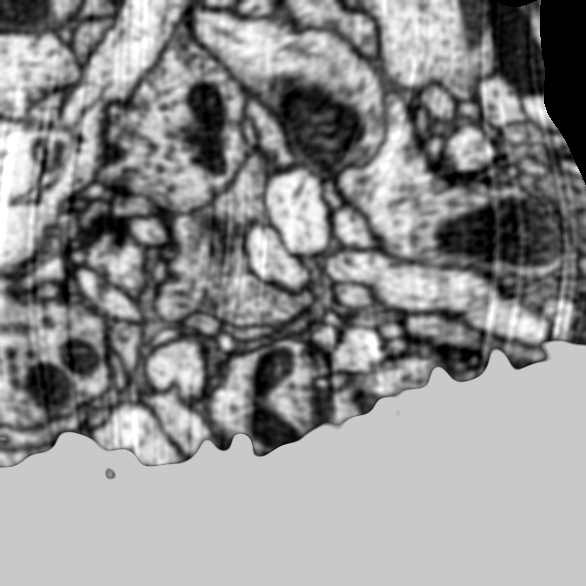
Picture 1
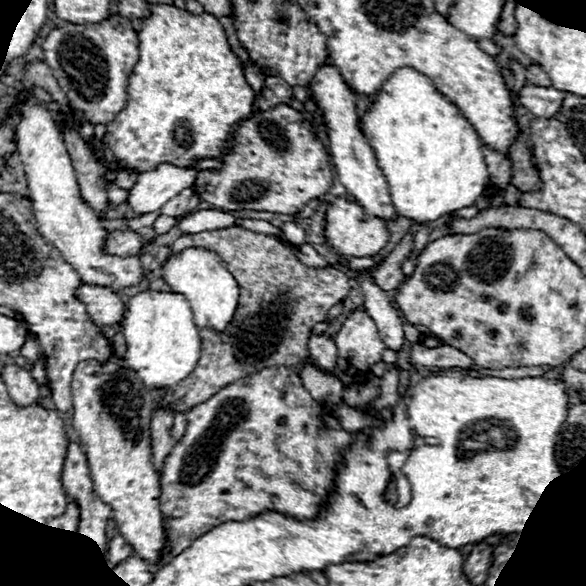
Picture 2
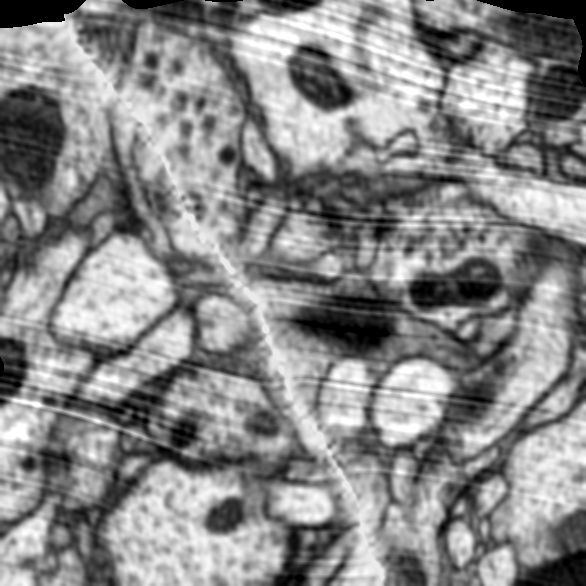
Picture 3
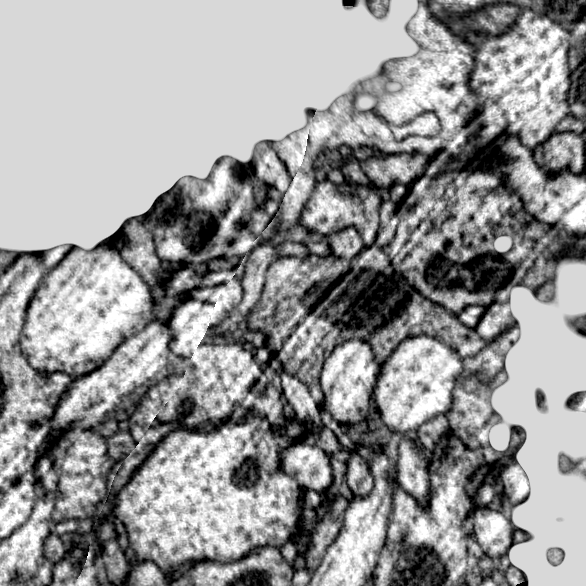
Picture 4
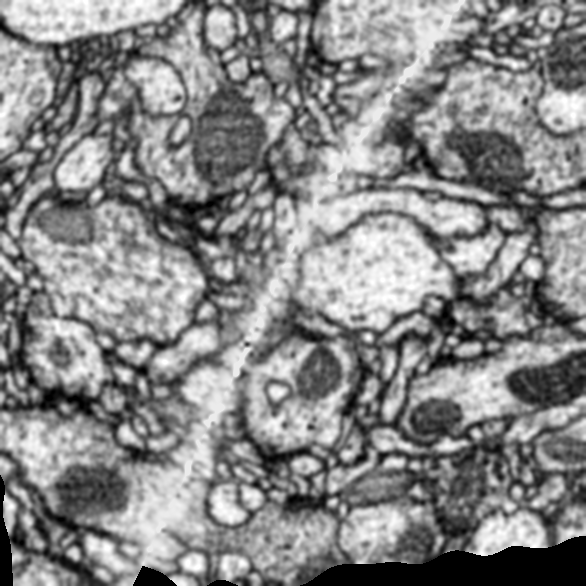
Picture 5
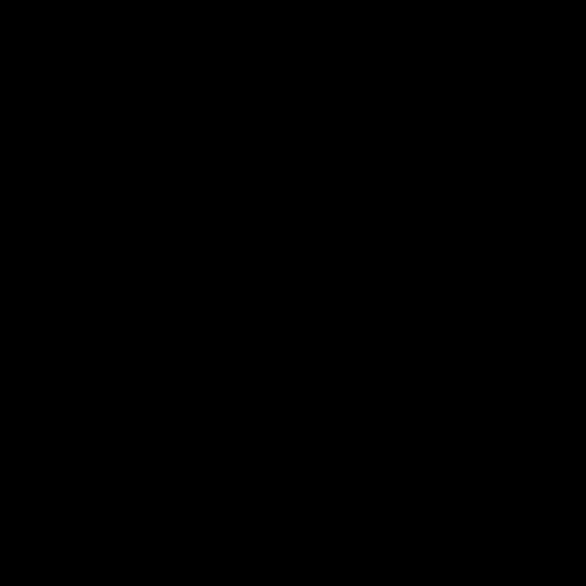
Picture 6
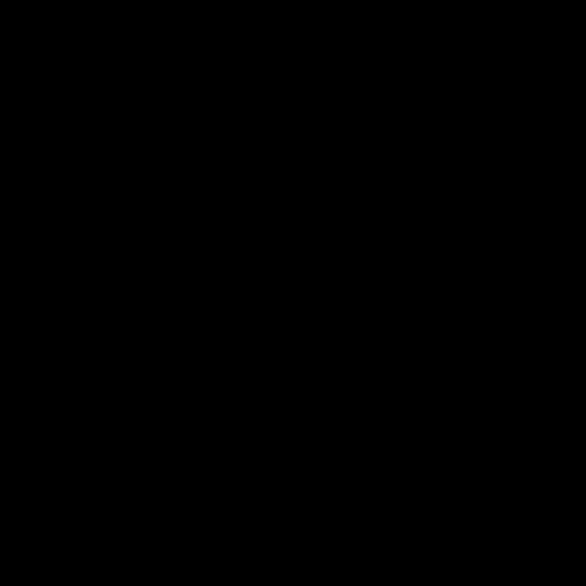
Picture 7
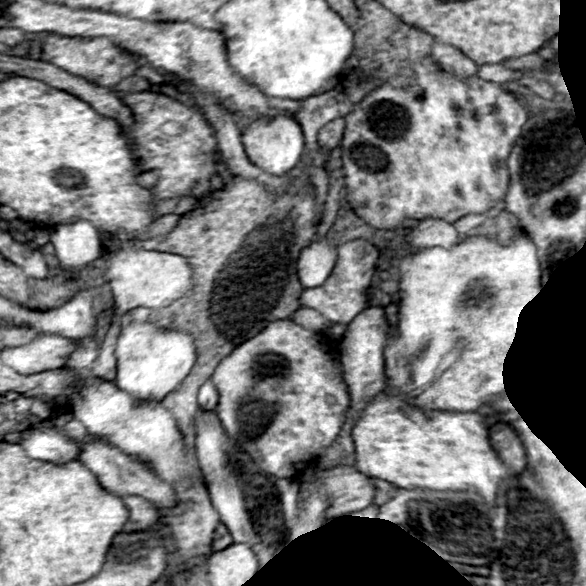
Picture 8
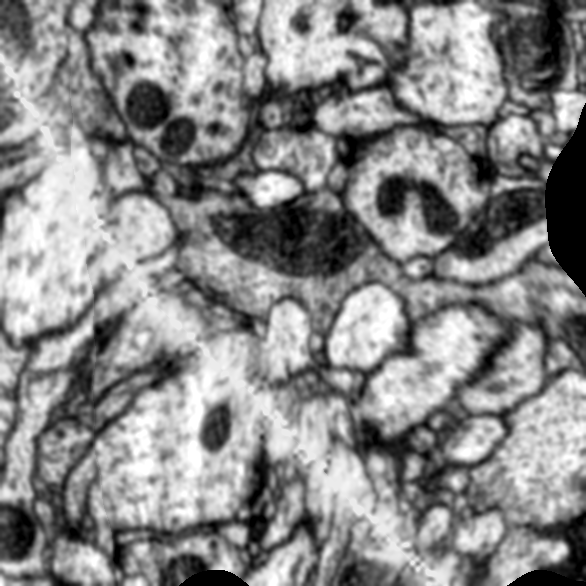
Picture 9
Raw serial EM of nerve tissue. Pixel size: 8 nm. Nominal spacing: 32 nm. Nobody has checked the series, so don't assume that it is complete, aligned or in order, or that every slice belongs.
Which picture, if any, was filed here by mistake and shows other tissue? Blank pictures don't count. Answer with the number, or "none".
5

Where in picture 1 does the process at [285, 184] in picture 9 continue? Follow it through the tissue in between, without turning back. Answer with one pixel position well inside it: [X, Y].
[149, 229]

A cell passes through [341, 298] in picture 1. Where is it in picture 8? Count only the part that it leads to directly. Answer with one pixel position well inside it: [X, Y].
[53, 293]

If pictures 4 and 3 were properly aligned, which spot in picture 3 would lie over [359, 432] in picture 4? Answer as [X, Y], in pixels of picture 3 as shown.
[356, 451]

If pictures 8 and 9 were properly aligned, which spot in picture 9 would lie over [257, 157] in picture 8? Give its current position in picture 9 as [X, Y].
[154, 246]

